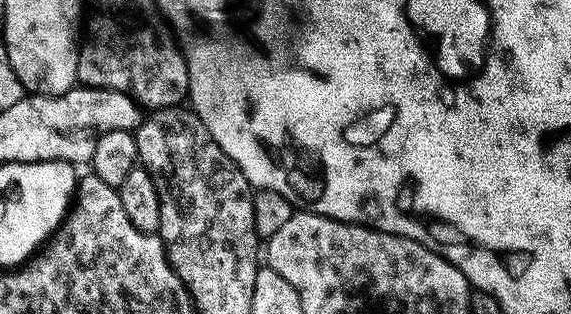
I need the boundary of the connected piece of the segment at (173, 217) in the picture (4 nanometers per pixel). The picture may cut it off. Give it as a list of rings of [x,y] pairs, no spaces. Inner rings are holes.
[[[160,107],[144,119],[135,133],[138,159],[156,180],[160,196],[160,228],[157,234],[166,243],[166,252],[173,252],[173,248],[183,248],[189,254],[195,252],[199,254],[201,264],[191,266],[191,270],[203,268],[207,272],[207,268],[211,268],[213,274],[219,272],[221,278],[227,274],[227,280],[243,280],[251,274],[253,286],[249,286],[249,290],[254,290],[255,276],[260,270],[257,254],[259,258],[261,246],[255,228],[255,192],[242,170],[217,145],[201,117],[190,107]]]

